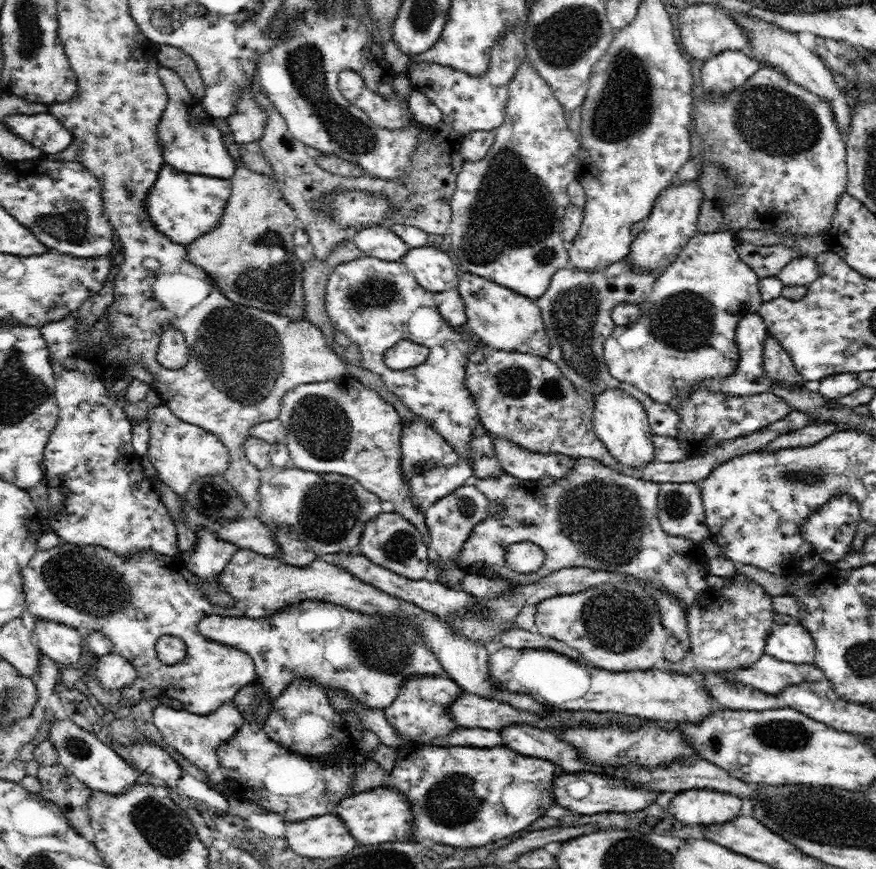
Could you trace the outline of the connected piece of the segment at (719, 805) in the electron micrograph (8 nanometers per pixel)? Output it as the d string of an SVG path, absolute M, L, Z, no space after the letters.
M702 788L686 790L670 802L670 812L684 824L722 824L740 814L742 800Z

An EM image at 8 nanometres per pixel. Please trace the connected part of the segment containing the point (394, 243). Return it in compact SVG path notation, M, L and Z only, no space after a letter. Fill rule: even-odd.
M378 224L359 229L352 239L366 256L388 262L400 261L410 249L394 231Z

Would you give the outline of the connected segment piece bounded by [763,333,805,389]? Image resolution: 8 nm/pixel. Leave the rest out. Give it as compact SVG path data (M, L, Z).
M770 333L764 341L763 367L772 382L804 388L805 381L796 370L790 355Z

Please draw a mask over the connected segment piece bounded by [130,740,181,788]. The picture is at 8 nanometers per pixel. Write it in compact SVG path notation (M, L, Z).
M138 740L136 744L130 745L130 756L138 771L150 772L150 775L161 778L166 786L177 786L181 766L161 746Z

